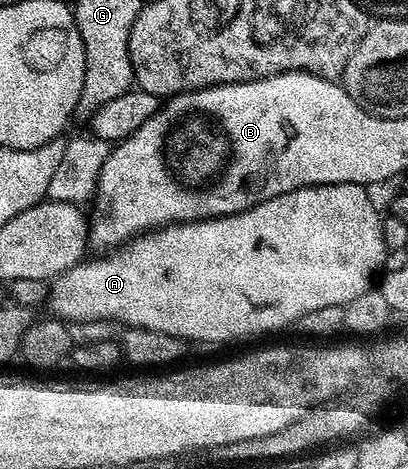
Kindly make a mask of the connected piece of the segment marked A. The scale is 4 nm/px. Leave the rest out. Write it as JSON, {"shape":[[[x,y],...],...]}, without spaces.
{"shape":[[[335,183],[334,185],[308,185],[295,191],[287,191],[277,195],[275,199],[267,199],[255,207],[242,213],[226,217],[212,217],[206,221],[183,221],[179,225],[166,225],[160,229],[142,233],[141,236],[125,242],[112,250],[108,255],[101,255],[98,261],[83,259],[75,267],[71,267],[51,285],[52,312],[66,323],[78,321],[122,321],[122,326],[147,331],[163,331],[167,335],[175,335],[186,342],[192,341],[237,341],[240,337],[253,337],[256,333],[269,333],[272,329],[285,329],[296,326],[297,321],[307,315],[307,311],[315,311],[319,307],[335,307],[347,304],[355,295],[363,295],[374,284],[375,278],[382,272],[385,263],[385,240],[381,219],[382,210],[377,210],[375,202],[369,198],[370,190],[364,185],[355,183]]]}

